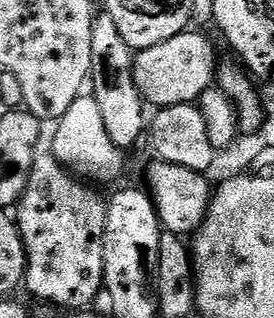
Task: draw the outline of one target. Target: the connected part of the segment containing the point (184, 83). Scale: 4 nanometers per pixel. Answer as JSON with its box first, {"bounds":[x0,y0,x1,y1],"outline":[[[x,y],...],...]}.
{"bounds":[135,31,217,106],"outline":[[[188,31],[157,43],[157,47],[135,53],[135,82],[148,106],[190,105],[209,88],[217,77],[217,60],[211,41],[203,33]]]}

